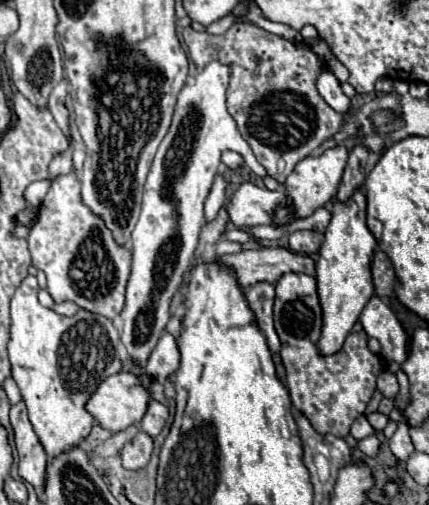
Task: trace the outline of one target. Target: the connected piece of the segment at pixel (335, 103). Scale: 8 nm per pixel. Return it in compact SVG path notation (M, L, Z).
M324 70L320 76L318 76L318 92L320 96L340 114L346 114L350 110L350 98L342 92L340 88L340 82L336 80L336 76L330 72L330 70Z

